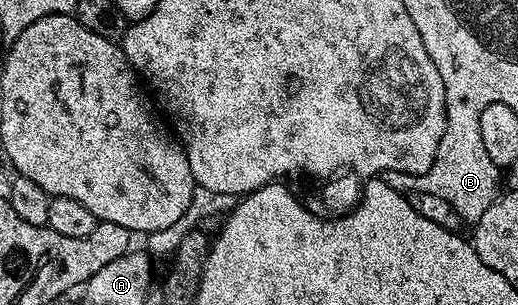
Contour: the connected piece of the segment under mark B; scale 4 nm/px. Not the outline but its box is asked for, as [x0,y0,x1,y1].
[414,136,501,224]

